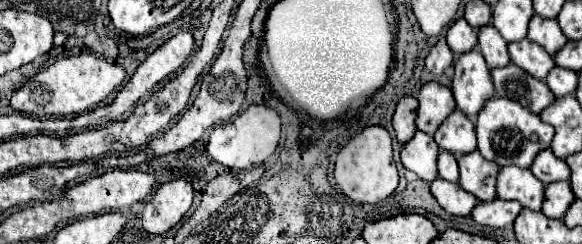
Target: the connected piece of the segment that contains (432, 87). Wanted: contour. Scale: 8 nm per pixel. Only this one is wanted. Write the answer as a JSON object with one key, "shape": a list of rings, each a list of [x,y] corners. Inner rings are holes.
{"shape":[[[424,83],[418,93],[418,103],[416,127],[428,135],[434,135],[440,123],[456,109],[452,91],[440,83]]]}

